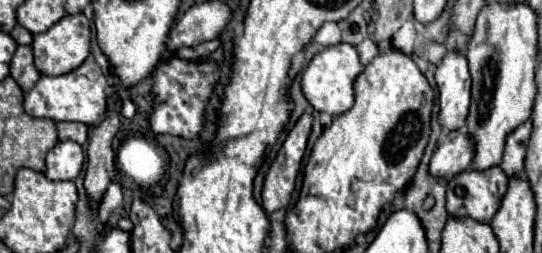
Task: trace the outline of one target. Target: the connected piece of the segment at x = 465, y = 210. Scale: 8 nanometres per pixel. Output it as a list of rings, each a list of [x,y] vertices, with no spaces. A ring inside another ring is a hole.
[[[498,167],[476,171],[470,169],[466,173],[458,173],[448,181],[446,201],[450,215],[470,215],[476,221],[490,223],[494,213],[498,211],[500,199],[506,193],[508,177]]]

